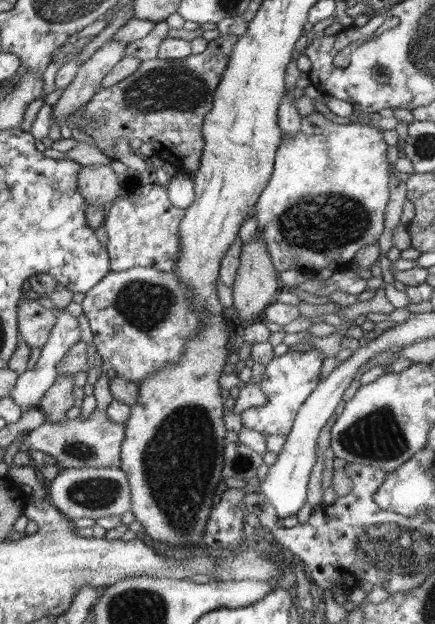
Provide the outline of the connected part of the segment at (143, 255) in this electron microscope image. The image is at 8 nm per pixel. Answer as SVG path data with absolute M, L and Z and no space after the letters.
M153 182L146 183L146 189L136 203L126 193L114 200L103 221L108 235L110 270L121 272L132 267L153 267L158 271L174 272L174 263L178 261L180 253L178 227L184 213L185 209L170 202L166 186Z

